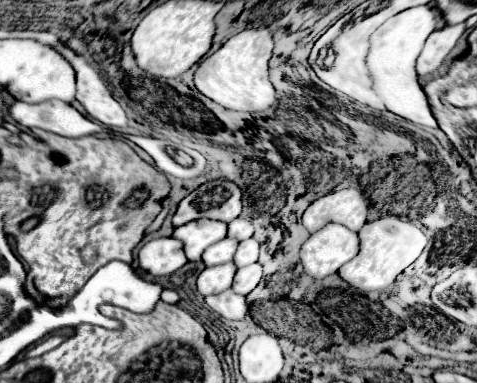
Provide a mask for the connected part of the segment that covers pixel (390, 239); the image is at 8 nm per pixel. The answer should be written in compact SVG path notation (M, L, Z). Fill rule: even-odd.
M384 214L382 218L374 222L366 222L364 228L358 232L360 236L360 252L356 258L352 258L348 264L344 264L338 274L342 280L346 280L352 288L360 292L372 292L372 290L386 290L398 274L402 274L424 250L428 238L426 234L406 216L394 216Z

